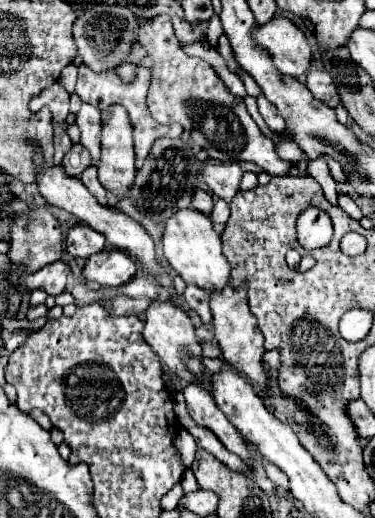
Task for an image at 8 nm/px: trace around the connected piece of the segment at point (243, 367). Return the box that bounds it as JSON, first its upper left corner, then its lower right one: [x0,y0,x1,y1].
[210,286,272,408]

